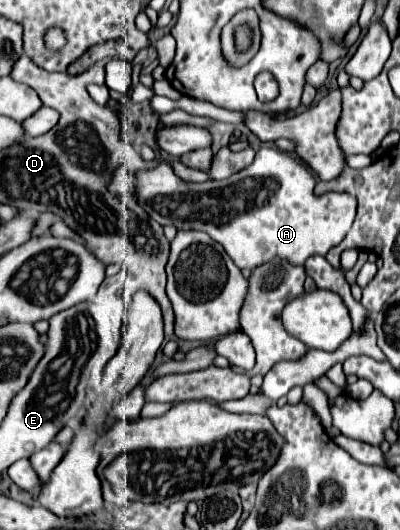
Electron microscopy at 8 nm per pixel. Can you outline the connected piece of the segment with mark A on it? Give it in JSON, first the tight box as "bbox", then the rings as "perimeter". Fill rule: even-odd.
{"bbox":[109,148,357,270],"perimeter":[[[259,148],[255,162],[247,166],[245,170],[225,178],[225,180],[207,180],[201,184],[183,182],[177,178],[165,162],[153,170],[143,170],[137,176],[129,168],[119,168],[113,176],[113,182],[109,186],[113,192],[121,196],[129,196],[131,192],[137,192],[139,204],[149,212],[149,216],[159,222],[161,226],[175,226],[177,230],[201,230],[207,232],[215,242],[219,242],[225,252],[231,256],[231,260],[243,270],[243,268],[257,268],[265,262],[273,262],[273,258],[287,260],[293,266],[303,266],[305,260],[313,254],[325,256],[329,248],[337,246],[345,234],[349,232],[357,202],[351,194],[323,194],[315,196],[315,176],[313,172],[299,162],[299,158],[293,158],[277,148]]]}

